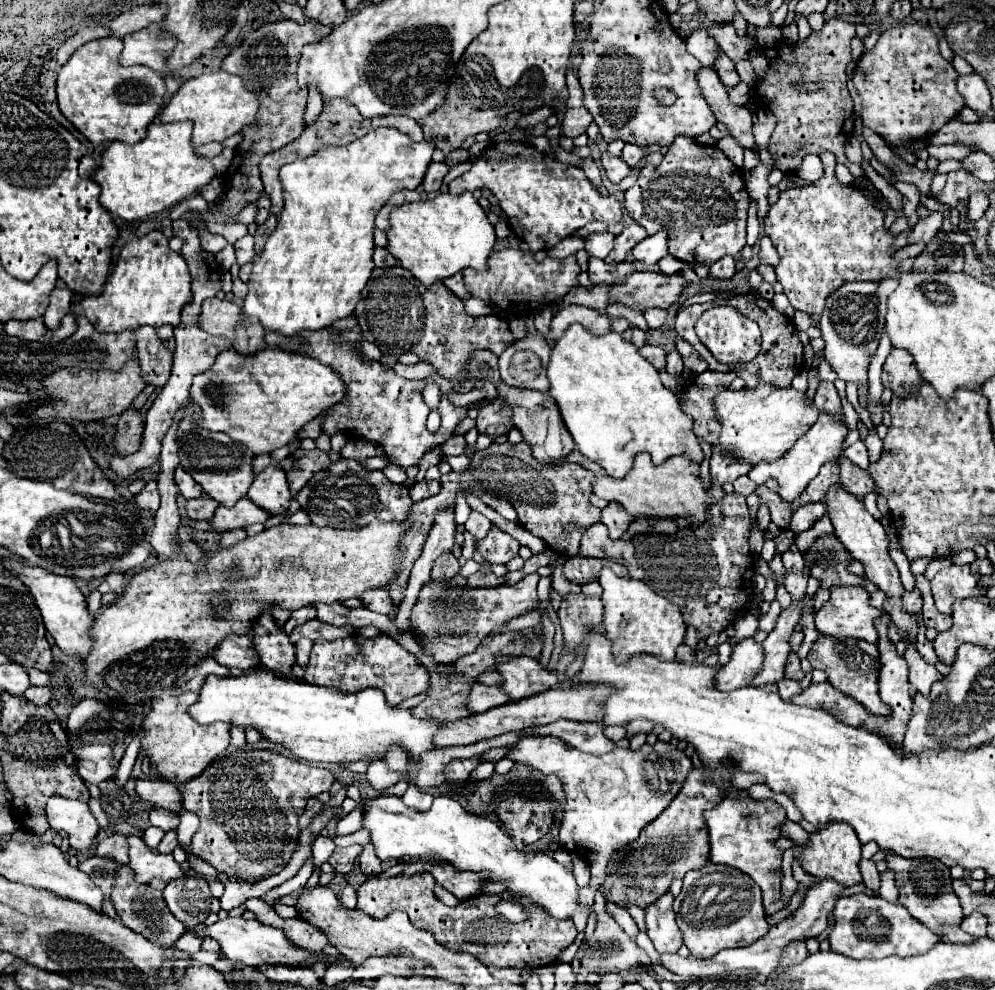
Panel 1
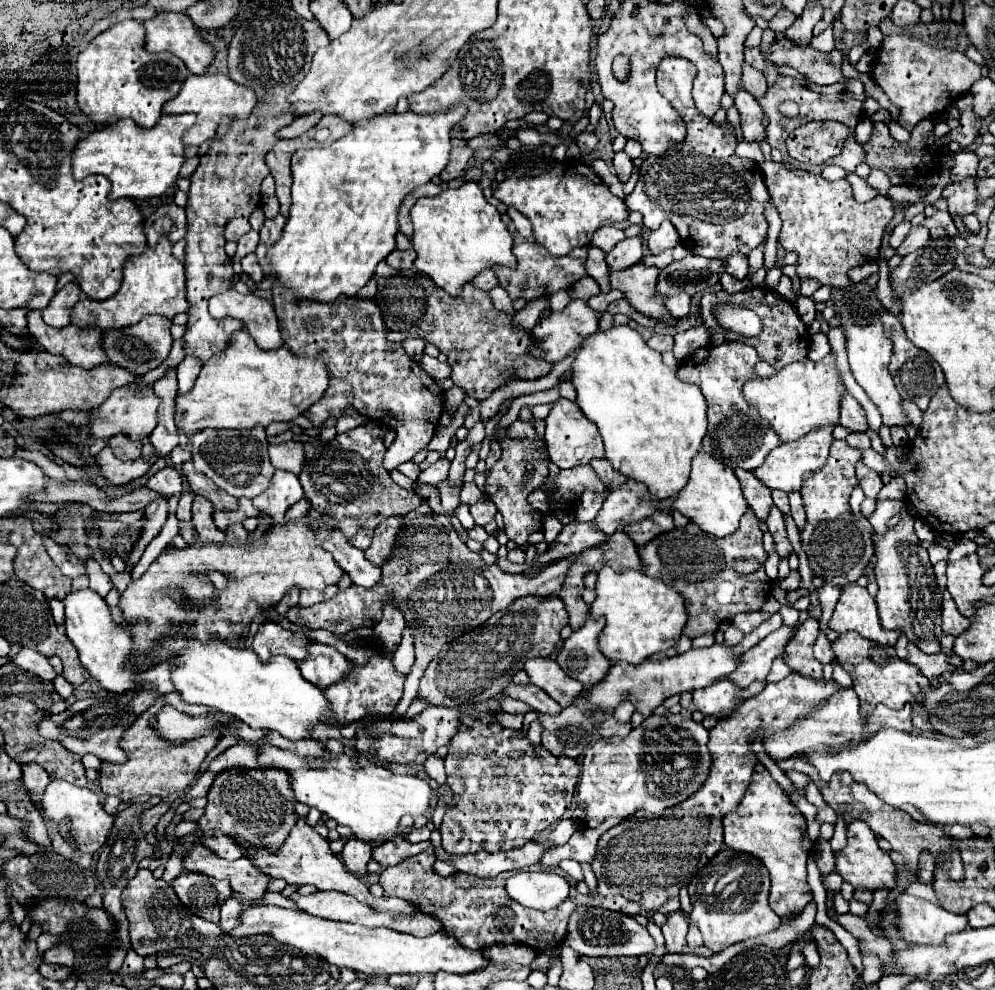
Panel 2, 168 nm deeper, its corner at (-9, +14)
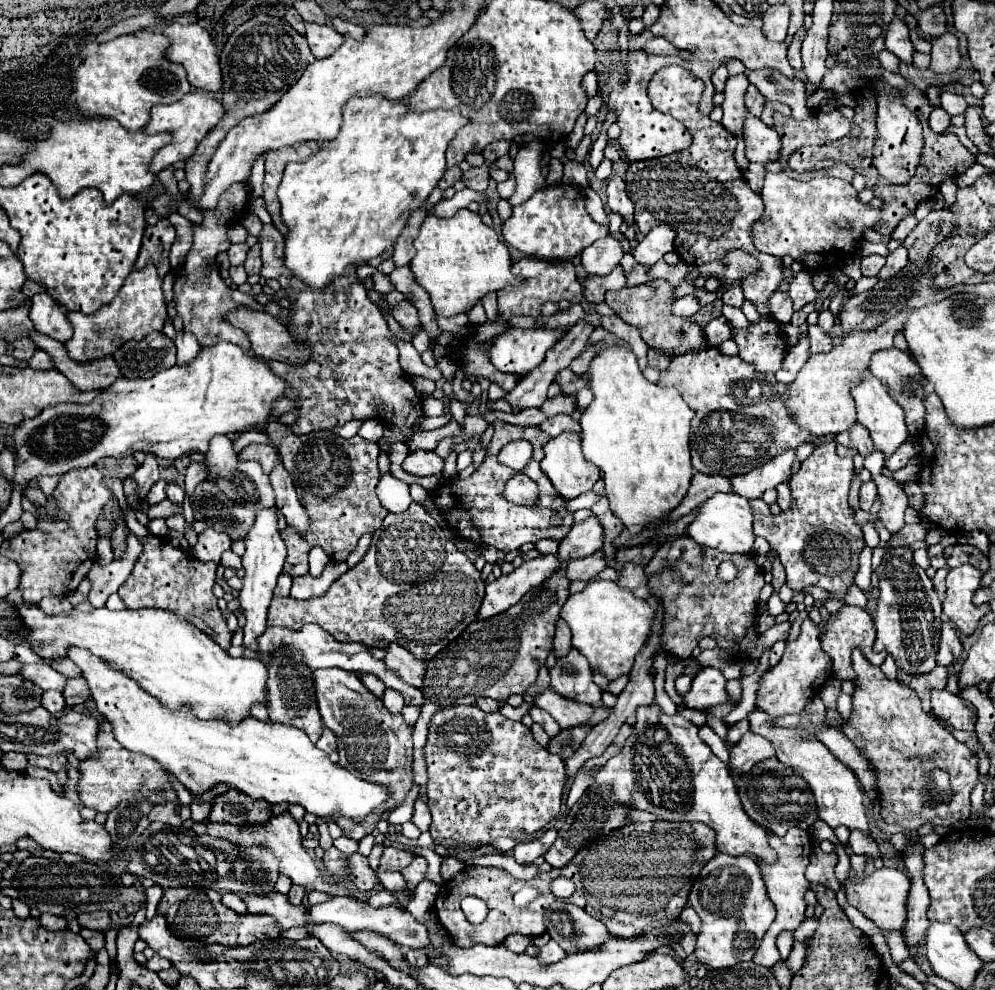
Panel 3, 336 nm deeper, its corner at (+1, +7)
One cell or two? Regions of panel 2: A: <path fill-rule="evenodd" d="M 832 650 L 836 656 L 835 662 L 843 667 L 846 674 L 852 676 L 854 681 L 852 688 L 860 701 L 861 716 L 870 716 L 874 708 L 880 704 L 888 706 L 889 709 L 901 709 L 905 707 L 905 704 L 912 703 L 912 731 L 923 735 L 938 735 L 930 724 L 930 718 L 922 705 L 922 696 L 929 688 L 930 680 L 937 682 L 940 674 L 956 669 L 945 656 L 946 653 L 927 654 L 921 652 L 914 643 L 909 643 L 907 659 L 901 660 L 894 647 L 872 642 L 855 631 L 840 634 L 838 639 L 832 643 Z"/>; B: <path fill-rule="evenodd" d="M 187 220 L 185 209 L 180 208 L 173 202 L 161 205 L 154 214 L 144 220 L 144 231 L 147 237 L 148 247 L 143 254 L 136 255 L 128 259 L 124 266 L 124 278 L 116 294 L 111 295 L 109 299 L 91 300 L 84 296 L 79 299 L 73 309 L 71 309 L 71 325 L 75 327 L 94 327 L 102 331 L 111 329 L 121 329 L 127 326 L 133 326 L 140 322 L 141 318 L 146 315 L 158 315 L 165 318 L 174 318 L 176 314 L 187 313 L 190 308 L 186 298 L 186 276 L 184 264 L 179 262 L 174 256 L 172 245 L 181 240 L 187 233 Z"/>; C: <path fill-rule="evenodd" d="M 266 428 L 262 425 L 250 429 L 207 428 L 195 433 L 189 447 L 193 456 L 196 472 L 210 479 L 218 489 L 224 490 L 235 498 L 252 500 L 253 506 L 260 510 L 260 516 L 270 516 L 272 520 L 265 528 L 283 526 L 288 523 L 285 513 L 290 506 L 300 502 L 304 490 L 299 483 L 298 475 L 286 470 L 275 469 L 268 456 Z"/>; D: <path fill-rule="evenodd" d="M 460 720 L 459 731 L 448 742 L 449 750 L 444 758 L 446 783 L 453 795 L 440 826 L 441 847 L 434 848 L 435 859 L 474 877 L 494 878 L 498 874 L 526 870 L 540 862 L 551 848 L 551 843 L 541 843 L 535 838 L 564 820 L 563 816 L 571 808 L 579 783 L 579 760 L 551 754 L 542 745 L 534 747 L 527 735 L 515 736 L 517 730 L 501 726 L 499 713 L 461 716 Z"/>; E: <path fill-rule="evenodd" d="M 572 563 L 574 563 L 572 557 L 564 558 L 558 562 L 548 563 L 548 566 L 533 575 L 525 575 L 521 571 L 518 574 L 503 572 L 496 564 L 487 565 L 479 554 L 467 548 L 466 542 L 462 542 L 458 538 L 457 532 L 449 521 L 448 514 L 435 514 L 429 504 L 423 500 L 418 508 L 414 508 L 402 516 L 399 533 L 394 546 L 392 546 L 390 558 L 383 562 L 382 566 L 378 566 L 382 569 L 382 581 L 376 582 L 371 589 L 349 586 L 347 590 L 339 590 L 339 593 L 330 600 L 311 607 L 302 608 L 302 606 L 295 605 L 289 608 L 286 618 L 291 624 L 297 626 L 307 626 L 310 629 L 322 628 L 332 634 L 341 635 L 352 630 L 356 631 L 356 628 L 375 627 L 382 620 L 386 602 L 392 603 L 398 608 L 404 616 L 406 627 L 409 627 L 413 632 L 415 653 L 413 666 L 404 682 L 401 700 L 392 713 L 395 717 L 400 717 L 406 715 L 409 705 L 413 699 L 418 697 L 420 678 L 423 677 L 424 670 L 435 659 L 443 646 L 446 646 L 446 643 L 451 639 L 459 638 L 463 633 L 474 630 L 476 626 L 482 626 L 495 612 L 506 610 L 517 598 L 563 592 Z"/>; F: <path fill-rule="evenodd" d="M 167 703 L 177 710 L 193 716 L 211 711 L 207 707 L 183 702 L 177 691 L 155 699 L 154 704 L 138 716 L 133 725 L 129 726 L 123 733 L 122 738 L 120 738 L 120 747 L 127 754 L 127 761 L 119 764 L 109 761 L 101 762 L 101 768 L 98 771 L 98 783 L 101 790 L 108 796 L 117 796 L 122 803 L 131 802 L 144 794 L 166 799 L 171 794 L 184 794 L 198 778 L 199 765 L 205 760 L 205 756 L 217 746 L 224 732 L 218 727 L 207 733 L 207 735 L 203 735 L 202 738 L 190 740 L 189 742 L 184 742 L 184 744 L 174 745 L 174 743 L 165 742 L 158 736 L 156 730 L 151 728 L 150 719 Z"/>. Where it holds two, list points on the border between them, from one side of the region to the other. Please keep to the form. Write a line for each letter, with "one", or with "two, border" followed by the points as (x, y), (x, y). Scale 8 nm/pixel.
A: two, border (905, 660), (914, 665), (929, 680)
B: two, border (171, 245), (162, 236), (154, 246), (148, 247)
C: two, border (276, 469), (271, 475), (268, 486), (252, 500)
D: two, border (534, 840), (511, 849), (478, 849), (460, 854), (450, 853), (441, 847)
E: one
F: one

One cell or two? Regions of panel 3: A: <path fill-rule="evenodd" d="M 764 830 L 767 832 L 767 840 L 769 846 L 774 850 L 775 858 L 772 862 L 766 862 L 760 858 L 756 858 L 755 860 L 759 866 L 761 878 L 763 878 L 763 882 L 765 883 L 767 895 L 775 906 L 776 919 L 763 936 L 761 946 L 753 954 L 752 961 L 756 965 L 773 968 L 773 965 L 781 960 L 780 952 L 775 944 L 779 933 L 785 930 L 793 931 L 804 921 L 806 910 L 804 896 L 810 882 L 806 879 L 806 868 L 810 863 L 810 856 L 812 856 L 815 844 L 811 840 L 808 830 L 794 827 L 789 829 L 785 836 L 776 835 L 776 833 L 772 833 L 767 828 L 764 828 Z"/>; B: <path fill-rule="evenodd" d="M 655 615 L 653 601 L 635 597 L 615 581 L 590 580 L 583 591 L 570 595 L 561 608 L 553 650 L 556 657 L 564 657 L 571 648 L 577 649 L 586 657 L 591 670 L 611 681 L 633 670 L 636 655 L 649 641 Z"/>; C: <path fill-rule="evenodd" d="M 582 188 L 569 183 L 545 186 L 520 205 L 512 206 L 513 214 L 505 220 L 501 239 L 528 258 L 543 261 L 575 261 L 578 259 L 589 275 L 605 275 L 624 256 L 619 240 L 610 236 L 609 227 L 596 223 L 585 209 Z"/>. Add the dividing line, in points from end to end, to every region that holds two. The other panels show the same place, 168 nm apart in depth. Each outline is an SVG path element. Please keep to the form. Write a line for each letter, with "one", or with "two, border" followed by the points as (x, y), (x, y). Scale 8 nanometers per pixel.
A: one
B: two, border (560, 619), (570, 629), (572, 647)
C: two, border (609, 236), (607, 235), (591, 242), (579, 253), (578, 259)

